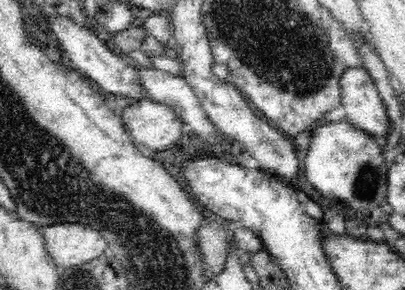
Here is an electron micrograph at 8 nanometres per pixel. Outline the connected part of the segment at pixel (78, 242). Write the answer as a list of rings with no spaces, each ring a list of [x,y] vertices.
[[[48,222],[38,229],[43,234],[48,255],[63,269],[87,263],[109,250],[108,241],[101,232],[89,225]]]

